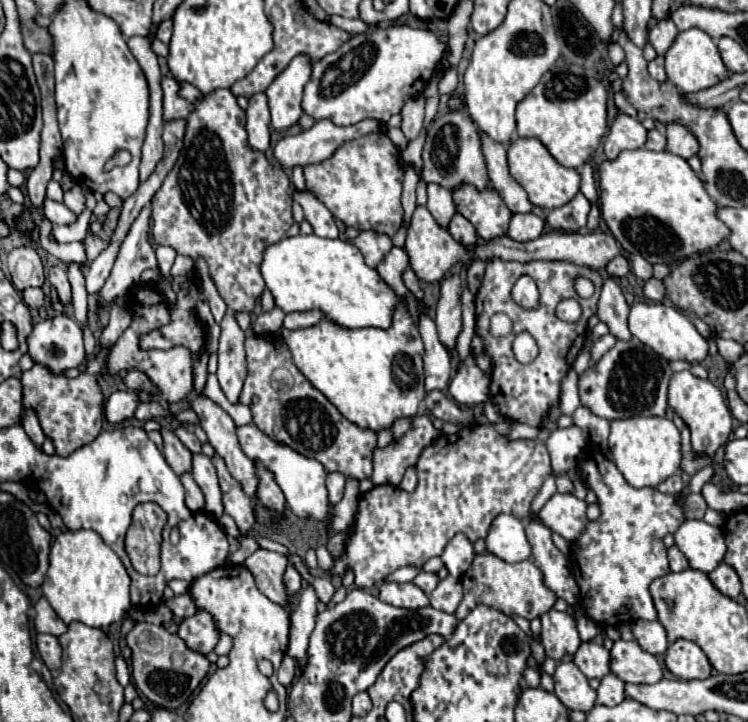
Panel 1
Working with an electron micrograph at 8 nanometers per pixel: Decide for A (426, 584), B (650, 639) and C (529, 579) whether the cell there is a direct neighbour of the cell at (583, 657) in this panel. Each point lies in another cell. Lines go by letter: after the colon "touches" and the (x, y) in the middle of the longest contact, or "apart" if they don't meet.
A: apart
B: apart
C: apart

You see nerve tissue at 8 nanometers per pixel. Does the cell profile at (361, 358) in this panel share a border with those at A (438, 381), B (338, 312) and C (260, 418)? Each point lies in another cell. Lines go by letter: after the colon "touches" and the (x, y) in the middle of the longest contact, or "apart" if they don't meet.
A: touches (423, 358)
B: touches (373, 326)
C: touches (319, 390)

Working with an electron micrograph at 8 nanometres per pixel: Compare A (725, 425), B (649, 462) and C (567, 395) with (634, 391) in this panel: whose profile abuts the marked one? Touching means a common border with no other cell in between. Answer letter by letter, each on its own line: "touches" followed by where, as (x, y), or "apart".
A: touches (667, 390)
B: touches (638, 415)
C: touches (577, 389)

